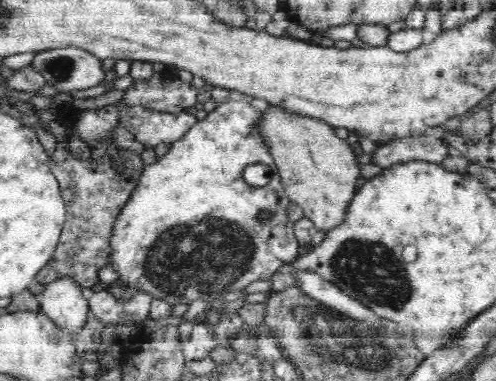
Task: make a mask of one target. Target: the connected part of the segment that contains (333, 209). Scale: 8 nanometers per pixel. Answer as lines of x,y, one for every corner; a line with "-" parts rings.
271,103
262,114
262,136
269,144
276,172
289,200
303,210
304,216
314,222
318,231
326,233
340,225
349,214
349,203
356,194
354,183
360,171
351,145
348,142
344,145
344,141
334,134
334,127
316,118

